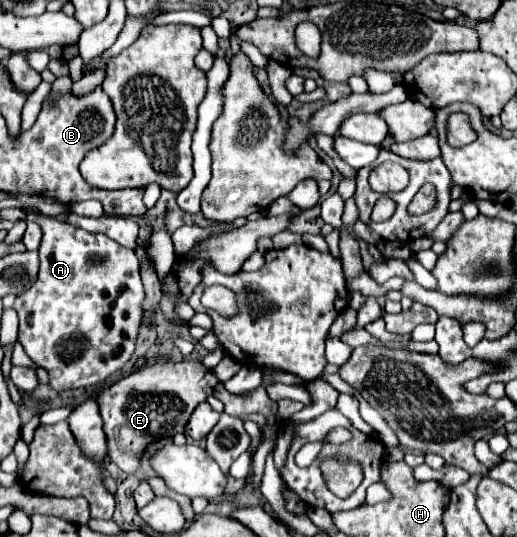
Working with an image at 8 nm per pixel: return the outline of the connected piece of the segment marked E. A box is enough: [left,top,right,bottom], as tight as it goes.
[96,360,278,472]

